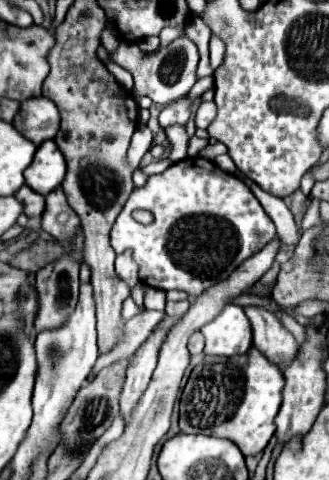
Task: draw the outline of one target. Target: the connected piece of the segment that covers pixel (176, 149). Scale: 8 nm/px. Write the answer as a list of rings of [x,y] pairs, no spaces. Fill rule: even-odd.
[[[175,124],[165,129],[166,135],[171,145],[169,159],[176,163],[187,156],[189,137],[183,126]]]

